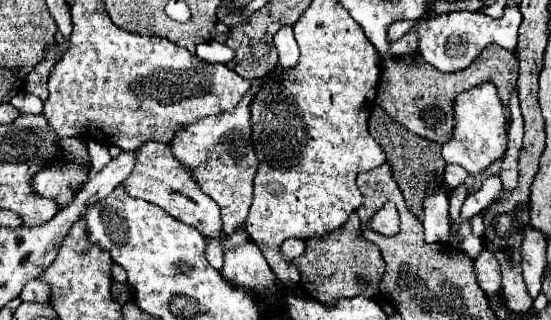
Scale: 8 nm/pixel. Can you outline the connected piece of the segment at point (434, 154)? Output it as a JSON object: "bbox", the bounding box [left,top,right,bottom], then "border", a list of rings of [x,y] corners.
{"bbox":[368,107,446,219],"border":[[[382,107],[372,109],[370,119],[368,119],[368,131],[374,137],[374,141],[384,149],[386,163],[392,169],[392,175],[394,175],[394,179],[396,179],[396,183],[398,183],[398,187],[406,199],[410,213],[414,217],[422,219],[422,199],[426,197],[428,187],[436,187],[440,183],[436,173],[442,173],[444,165],[446,165],[446,163],[442,163],[442,157],[440,157],[442,145],[406,131],[406,127],[402,127],[400,123],[394,123],[386,115],[386,111],[382,111]]]}

